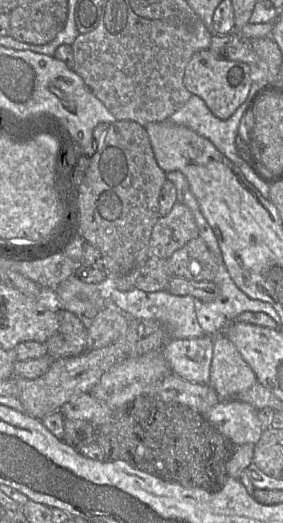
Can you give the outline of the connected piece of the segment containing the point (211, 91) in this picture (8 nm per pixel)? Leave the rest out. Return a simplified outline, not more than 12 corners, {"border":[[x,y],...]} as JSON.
{"border":[[209,49],[191,57],[183,84],[226,120],[249,93],[247,63]]}

